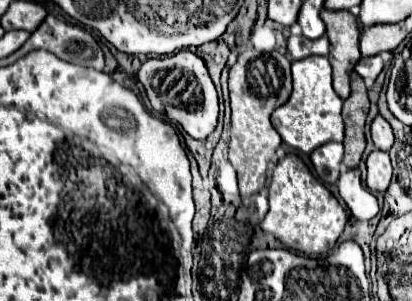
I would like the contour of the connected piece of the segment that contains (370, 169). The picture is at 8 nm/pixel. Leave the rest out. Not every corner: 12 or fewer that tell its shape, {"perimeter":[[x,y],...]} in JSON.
{"perimeter":[[389,153],[367,157],[367,187],[385,193],[391,181]]}

